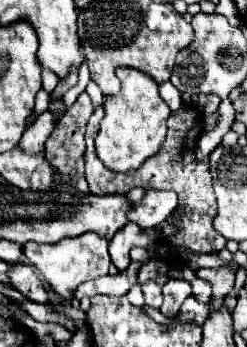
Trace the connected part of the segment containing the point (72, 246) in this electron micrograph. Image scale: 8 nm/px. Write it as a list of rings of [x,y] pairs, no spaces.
[[[83,233],[79,237],[65,238],[56,244],[39,244],[31,241],[23,247],[23,253],[27,261],[39,269],[39,273],[45,277],[49,287],[61,299],[71,299],[75,289],[83,281],[107,275],[109,263],[111,263],[107,245],[109,243],[97,233]]]

